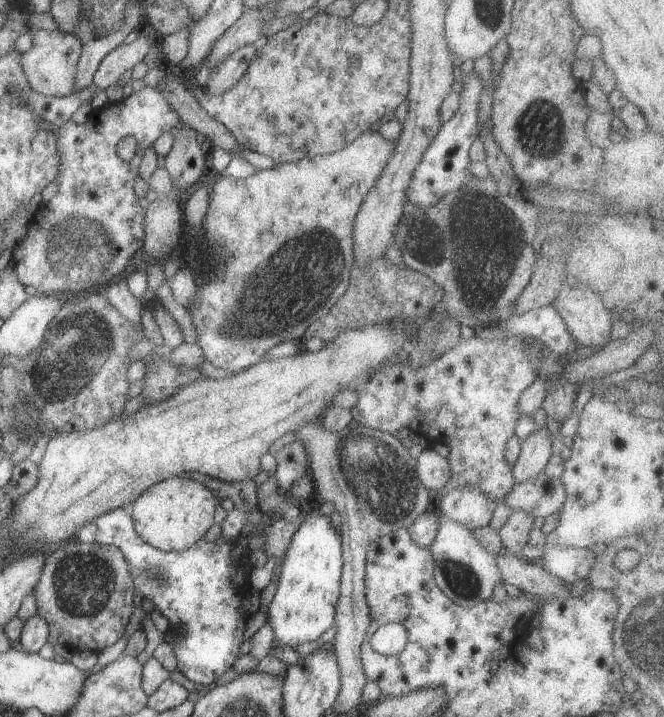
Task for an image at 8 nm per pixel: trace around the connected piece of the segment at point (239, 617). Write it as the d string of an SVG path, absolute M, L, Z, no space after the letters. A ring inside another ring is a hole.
M117 508L92 522L86 522L75 539L84 544L116 546L122 551L130 567L135 594L140 600L151 600L154 608L158 608L168 619L170 627L175 629L173 651L177 658L177 670L188 680L208 687L231 669L238 658L240 644L244 642L249 618L242 610L242 600L246 598L249 583L238 590L239 584L233 580L242 569L239 561L243 561L232 558L234 540L228 541L221 534L216 541L208 542L204 537L183 551L162 551L146 544L138 536L128 508Z

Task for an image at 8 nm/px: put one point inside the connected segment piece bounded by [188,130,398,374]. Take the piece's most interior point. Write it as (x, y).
(268, 287)

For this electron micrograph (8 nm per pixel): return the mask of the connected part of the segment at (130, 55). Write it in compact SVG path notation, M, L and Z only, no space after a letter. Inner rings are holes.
M137 35L130 44L122 44L115 48L106 58L102 59L98 70L94 74L93 86L102 91L117 84L116 78L127 69L132 69L138 62L146 58L150 52L151 42L145 37Z

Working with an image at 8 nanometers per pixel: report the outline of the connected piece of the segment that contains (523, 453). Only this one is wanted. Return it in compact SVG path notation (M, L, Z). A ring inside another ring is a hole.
M536 427L522 439L516 464L511 467L515 484L538 476L550 460L550 430Z

